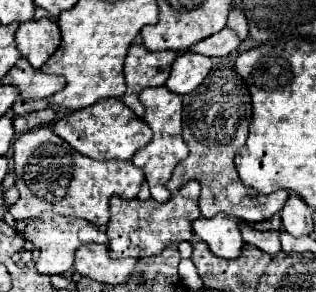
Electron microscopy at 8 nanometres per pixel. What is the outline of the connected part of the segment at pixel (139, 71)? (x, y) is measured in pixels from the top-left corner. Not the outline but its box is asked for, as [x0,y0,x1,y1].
[123,45,177,119]

